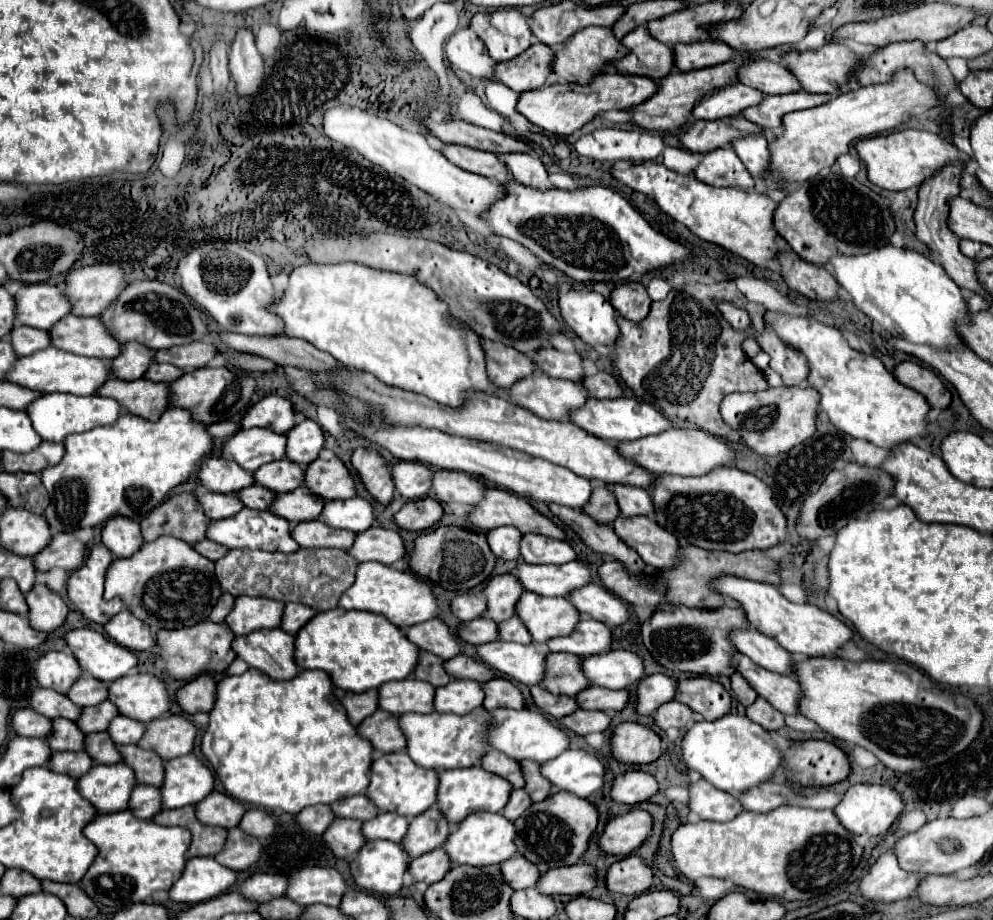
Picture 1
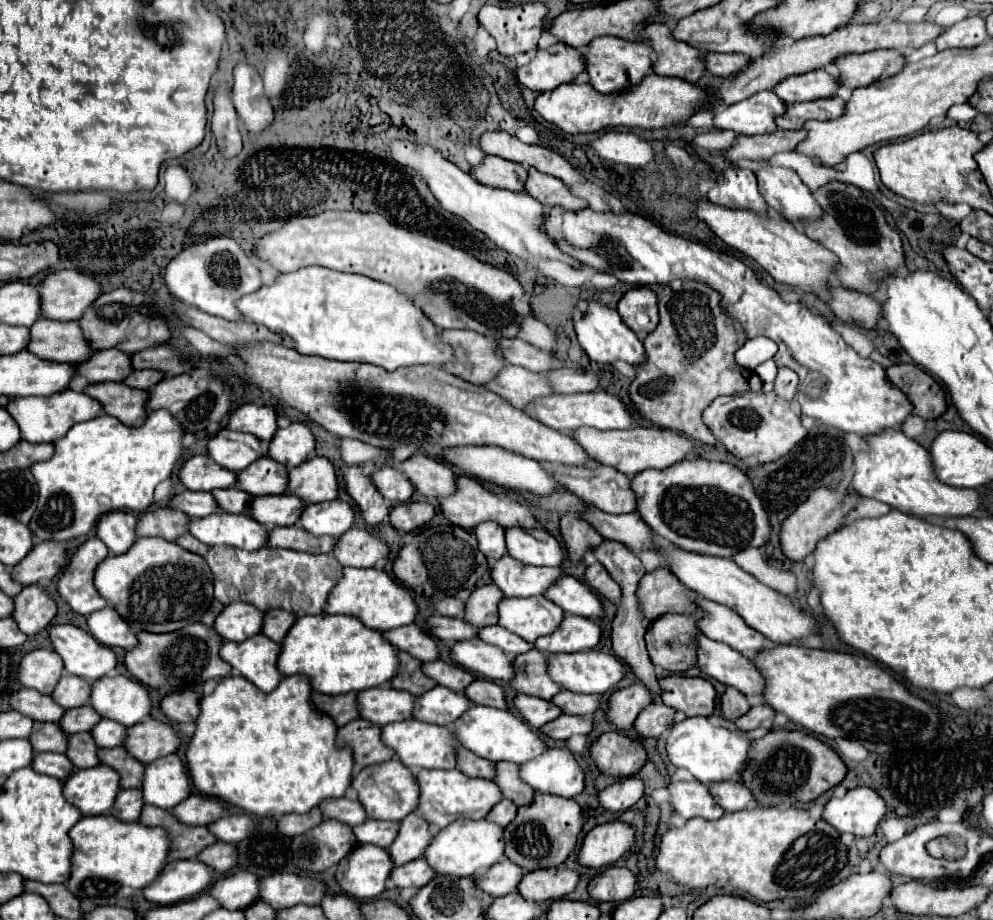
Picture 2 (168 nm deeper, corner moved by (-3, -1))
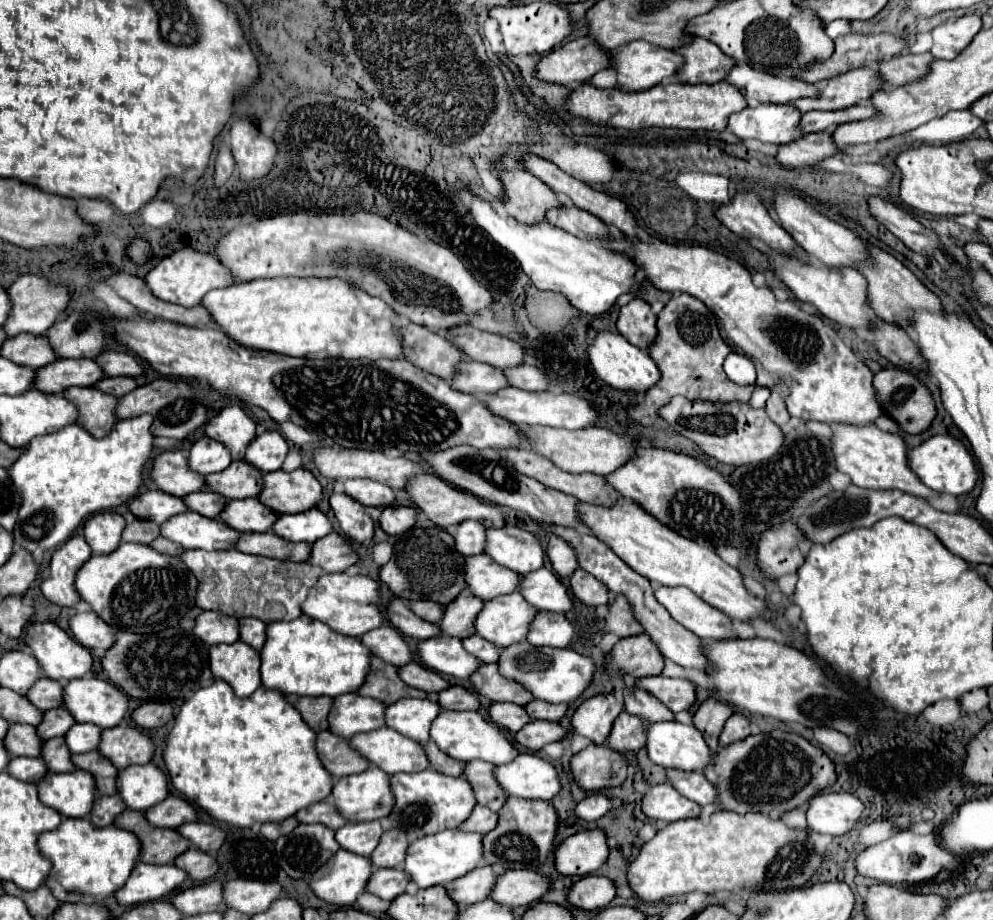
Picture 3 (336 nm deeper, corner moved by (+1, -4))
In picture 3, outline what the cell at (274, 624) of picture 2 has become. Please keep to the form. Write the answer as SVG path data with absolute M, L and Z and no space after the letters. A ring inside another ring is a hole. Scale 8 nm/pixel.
M242 618L240 620L240 640L260 650L266 642L266 624L258 618Z

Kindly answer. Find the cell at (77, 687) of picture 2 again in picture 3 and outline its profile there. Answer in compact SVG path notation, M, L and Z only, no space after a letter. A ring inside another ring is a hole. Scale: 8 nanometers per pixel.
M40 678L34 688L30 688L30 692L26 694L26 698L40 710L52 710L52 708L60 708L64 706L64 686L58 680L52 678Z

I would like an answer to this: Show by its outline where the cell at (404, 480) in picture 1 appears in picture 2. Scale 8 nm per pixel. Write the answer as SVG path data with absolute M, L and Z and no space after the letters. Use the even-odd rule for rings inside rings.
M382 467L374 471L370 479L388 503L404 503L414 493L414 485L410 485L410 481L406 481L406 477L392 467Z

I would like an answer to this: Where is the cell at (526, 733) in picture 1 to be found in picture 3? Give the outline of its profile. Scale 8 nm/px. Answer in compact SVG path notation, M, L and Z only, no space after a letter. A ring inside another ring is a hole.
M444 710L440 712L438 720L434 720L432 730L430 730L432 740L438 744L438 748L442 752L446 752L448 756L462 760L462 762L470 762L470 760L486 760L492 762L496 766L500 764L508 764L518 756L518 750L514 748L514 744L502 734L502 730L490 722L488 718L484 718L480 712L452 712L452 710Z

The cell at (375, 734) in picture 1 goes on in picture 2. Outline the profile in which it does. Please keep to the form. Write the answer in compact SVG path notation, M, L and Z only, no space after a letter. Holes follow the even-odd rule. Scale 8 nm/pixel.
M350 721L336 733L338 747L350 747L356 767L368 767L392 759L392 751L380 741L380 727L370 721Z

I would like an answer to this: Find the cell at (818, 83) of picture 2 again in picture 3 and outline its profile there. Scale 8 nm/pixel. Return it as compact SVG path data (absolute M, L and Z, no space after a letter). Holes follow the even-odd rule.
M858 68L850 70L846 74L822 80L816 84L818 96L814 98L798 98L792 104L800 112L810 110L840 110L854 106L862 100L868 100L872 92L882 88L882 82L878 80L878 74L870 68Z

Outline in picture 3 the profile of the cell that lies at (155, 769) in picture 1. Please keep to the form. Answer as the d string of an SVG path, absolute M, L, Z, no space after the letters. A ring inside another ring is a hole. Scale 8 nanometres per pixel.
M98 750L86 752L86 754L78 754L78 756L74 754L72 760L74 760L74 764L78 768L90 772L96 778L96 786L98 786L100 794L112 796L112 794L118 792L118 788L116 788L118 768L108 758L104 758Z

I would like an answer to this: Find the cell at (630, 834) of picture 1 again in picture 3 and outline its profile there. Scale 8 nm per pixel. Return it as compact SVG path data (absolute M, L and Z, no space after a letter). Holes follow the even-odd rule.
M600 828L578 832L556 848L556 870L566 876L594 874L608 860L606 832Z

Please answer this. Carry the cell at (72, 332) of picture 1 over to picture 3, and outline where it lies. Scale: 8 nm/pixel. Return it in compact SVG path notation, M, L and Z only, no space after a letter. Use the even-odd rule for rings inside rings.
M18 334L6 340L6 348L2 348L2 354L8 360L14 360L16 364L26 364L30 368L44 368L58 360L58 354L50 346L48 338L36 334Z

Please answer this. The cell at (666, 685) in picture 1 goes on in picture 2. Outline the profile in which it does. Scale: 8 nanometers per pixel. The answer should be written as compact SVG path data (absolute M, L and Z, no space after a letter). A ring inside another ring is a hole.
M630 685L618 689L608 699L606 721L620 731L628 731L638 713L652 703L652 695L644 685Z

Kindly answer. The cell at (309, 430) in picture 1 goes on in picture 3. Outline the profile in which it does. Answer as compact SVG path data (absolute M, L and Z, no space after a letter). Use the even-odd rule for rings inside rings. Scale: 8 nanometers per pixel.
M264 432L260 434L250 448L246 450L246 462L254 464L258 470L274 472L280 470L284 464L284 458L288 454L288 442L280 432Z

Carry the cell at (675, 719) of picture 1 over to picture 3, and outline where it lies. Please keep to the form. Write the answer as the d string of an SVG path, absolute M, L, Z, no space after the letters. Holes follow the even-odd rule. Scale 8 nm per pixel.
M622 712L610 732L610 748L618 752L638 752L646 746L648 722L640 716Z

